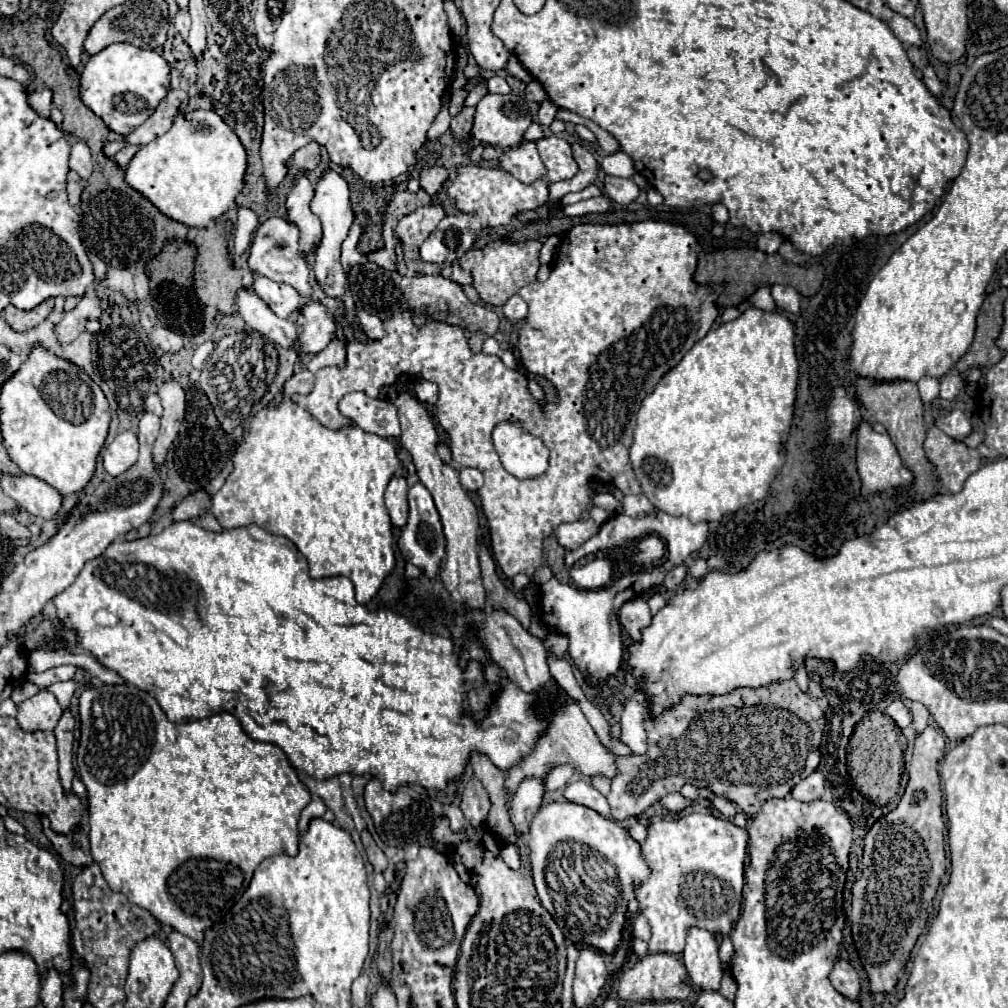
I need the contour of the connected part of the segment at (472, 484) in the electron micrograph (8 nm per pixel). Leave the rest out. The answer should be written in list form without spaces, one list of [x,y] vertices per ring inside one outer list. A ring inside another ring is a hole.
[[[462,469],[460,483],[466,491],[478,491],[482,485],[482,473],[478,469]]]

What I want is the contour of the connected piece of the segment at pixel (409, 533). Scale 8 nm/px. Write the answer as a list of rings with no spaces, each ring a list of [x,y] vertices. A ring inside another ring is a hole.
[[[416,483],[414,487],[410,487],[408,505],[410,505],[410,515],[408,515],[406,525],[402,527],[400,551],[406,557],[406,561],[420,567],[422,573],[432,579],[440,571],[440,567],[444,563],[444,557],[446,557],[446,539],[444,539],[440,515],[438,515],[436,507],[434,507],[430,491],[422,483]]]

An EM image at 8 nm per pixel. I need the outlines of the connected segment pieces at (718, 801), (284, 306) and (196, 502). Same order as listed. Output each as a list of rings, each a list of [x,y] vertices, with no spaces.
[[[714,797],[712,805],[714,805],[726,819],[732,819],[732,817],[736,815],[736,807],[734,807],[734,803],[728,801],[728,799],[724,799],[724,797]]]
[[[256,275],[254,279],[254,293],[282,319],[288,319],[292,313],[296,313],[302,303],[302,297],[294,287],[276,283],[262,275]]]
[[[196,491],[192,495],[188,495],[182,503],[178,503],[172,511],[174,521],[184,521],[184,519],[198,519],[204,511],[208,511],[210,507],[210,499],[204,491]]]

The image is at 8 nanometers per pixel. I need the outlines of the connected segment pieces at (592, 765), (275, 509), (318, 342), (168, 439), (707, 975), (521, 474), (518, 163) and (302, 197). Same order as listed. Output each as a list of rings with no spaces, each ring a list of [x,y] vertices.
[[[552,697],[554,707],[558,707],[552,715],[550,715],[550,727],[546,729],[546,733],[540,737],[536,749],[516,767],[512,767],[506,775],[506,795],[512,797],[516,787],[520,785],[522,779],[526,777],[542,777],[546,773],[550,773],[554,767],[558,765],[572,765],[574,771],[580,771],[584,777],[594,777],[594,775],[602,775],[602,777],[616,777],[618,769],[616,769],[616,757],[598,741],[594,729],[590,727],[588,719],[584,717],[584,713],[580,711],[580,707],[576,703],[564,703],[562,699],[554,699]]]
[[[298,369],[284,383],[284,399],[274,409],[264,407],[250,417],[250,429],[236,439],[238,449],[232,457],[234,469],[226,477],[220,491],[212,497],[212,515],[224,529],[244,527],[256,523],[268,527],[274,535],[288,537],[310,563],[314,579],[344,575],[356,587],[356,601],[370,601],[384,577],[394,569],[392,551],[392,523],[384,505],[384,491],[388,481],[400,467],[396,451],[390,441],[374,433],[366,433],[356,425],[332,431],[320,425],[302,405],[292,401],[292,395],[308,395],[314,385],[314,373]]]
[[[312,299],[302,307],[296,323],[300,331],[300,343],[304,345],[306,353],[320,353],[336,337],[336,323],[326,305],[318,299]]]
[[[176,381],[164,383],[158,391],[158,395],[162,399],[164,415],[160,419],[160,423],[162,423],[160,435],[154,443],[154,461],[162,463],[168,447],[172,445],[172,441],[178,435],[178,427],[180,427],[184,413],[186,413],[186,399],[184,399],[184,389]]]
[[[698,927],[688,929],[682,959],[694,985],[698,985],[700,989],[720,987],[722,967],[718,959],[718,941],[714,933]]]
[[[502,421],[492,429],[494,449],[504,469],[516,479],[534,479],[548,469],[548,447],[524,431],[520,421]]]
[[[524,141],[516,149],[506,149],[506,151],[486,145],[484,147],[484,161],[492,161],[492,159],[498,159],[500,167],[506,173],[510,173],[512,177],[516,177],[518,181],[522,181],[526,185],[530,185],[546,175],[544,163],[538,155],[534,141]]]
[[[300,177],[286,199],[288,221],[300,229],[300,257],[306,257],[322,239],[320,219],[310,211],[312,197],[314,185],[306,177]]]

